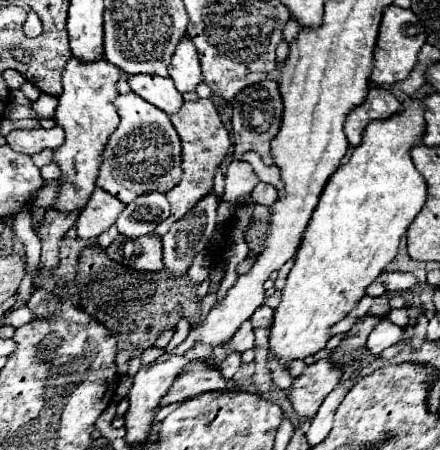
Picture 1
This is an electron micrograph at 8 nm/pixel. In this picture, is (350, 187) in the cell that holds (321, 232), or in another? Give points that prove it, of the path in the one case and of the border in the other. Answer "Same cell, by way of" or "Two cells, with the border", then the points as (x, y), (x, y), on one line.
Same cell, by way of (342, 211)

